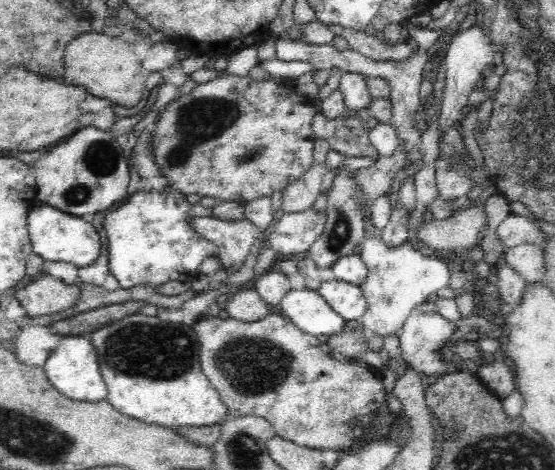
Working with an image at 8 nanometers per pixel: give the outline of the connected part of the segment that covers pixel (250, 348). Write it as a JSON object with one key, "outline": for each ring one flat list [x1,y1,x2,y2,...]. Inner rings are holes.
{"outline":[[270,313,262,320,246,323,246,321,238,322,234,317,230,316,226,320,221,320,219,317,203,317,192,327,196,331,200,343,199,361,201,362,201,369,213,384,213,388,218,392,221,402,226,405,227,412,236,417,254,414,265,418,274,427,275,432,284,440,294,442,303,447,317,448,317,450,333,450,342,454,342,448,351,446,354,441,354,434,350,429,350,418,372,413,376,408,384,404,385,390,380,372,362,363,340,362,340,360,334,359,333,356,327,355,319,347,321,344,319,338,302,332,302,329,298,329,289,318]]}

